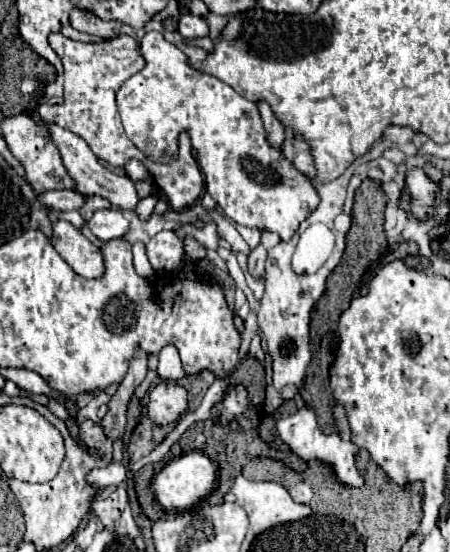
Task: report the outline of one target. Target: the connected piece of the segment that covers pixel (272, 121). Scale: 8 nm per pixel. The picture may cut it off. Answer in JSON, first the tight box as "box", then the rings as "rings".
{"box":[259,102,285,150],"rings":[[[259,102],[259,112],[261,112],[261,118],[263,118],[263,126],[265,126],[269,144],[273,148],[281,150],[283,148],[283,140],[285,140],[285,128],[283,128],[283,124],[273,116],[271,108],[265,102]]]}

